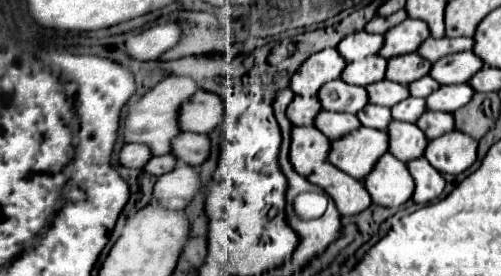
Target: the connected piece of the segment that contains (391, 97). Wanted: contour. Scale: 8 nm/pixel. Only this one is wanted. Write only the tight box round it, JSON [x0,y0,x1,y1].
[367,80,411,108]

